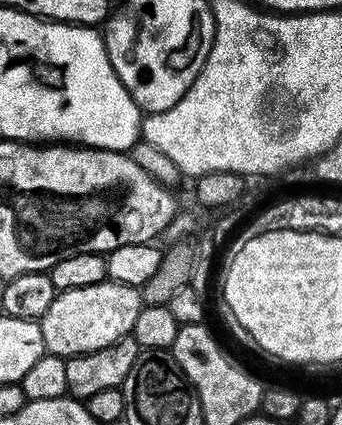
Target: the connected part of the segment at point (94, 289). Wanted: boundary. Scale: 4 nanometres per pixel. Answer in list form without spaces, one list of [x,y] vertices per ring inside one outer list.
[[[111,281],[86,285],[86,289],[61,291],[50,305],[50,309],[46,309],[46,313],[38,320],[45,352],[71,357],[102,349],[124,335],[132,334],[141,306],[137,288]]]

